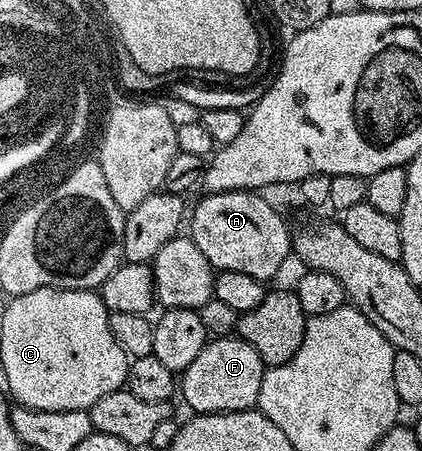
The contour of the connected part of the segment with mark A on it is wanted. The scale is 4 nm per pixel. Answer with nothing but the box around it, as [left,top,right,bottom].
[188,191,292,281]

